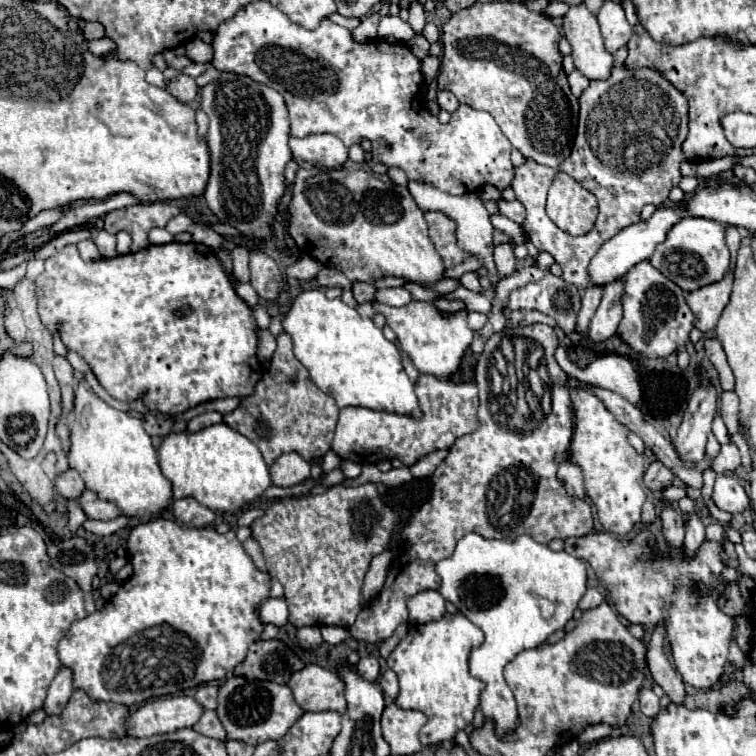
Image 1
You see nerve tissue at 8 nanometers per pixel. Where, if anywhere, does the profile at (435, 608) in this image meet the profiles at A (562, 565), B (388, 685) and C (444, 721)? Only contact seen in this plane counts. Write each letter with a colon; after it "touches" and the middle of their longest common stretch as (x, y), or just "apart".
A: touches (442, 595)
B: apart
C: touches (429, 621)

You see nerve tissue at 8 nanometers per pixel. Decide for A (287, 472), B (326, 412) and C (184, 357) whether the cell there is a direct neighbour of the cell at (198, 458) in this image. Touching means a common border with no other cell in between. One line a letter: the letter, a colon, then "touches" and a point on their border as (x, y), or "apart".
A: touches (269, 475)
B: touches (249, 440)
C: apart

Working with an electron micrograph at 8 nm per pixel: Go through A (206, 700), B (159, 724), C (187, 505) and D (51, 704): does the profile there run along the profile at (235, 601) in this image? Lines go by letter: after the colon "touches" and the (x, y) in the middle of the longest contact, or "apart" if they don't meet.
A: touches (199, 685)
B: touches (161, 696)
C: touches (200, 526)
D: touches (72, 674)

